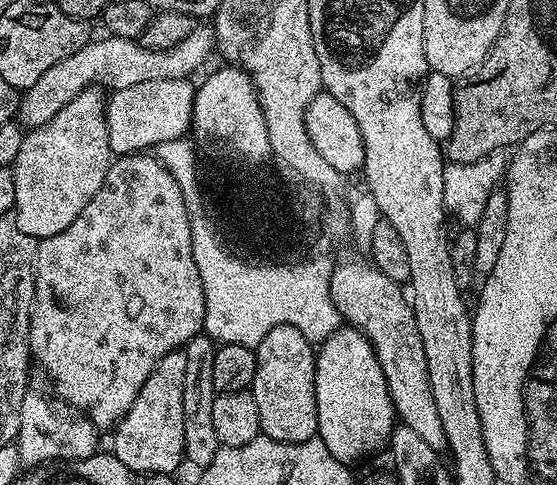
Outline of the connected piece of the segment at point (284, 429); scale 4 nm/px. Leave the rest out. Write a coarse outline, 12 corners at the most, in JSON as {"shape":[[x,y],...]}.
{"shape":[[281,325],[256,346],[260,430],[299,445],[318,431],[316,349]]}

